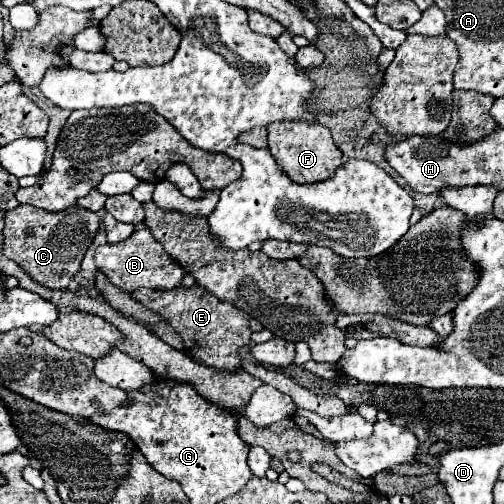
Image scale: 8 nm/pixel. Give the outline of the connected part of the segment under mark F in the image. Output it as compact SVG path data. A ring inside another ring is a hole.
M276 121L268 125L268 147L276 157L280 169L290 175L296 183L316 183L328 179L340 165L342 153L334 145L332 135L326 127L312 121Z

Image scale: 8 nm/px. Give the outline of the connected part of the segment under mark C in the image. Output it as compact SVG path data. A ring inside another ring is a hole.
M18 205L16 209L6 211L4 217L4 245L2 253L16 261L34 281L50 287L64 289L68 287L74 273L80 271L80 263L94 241L100 229L100 217L94 211L88 211L80 205L70 207L68 211L52 213L30 205Z

